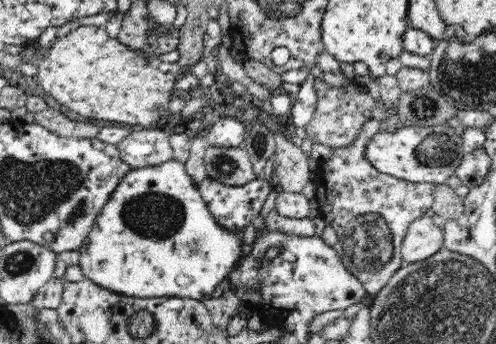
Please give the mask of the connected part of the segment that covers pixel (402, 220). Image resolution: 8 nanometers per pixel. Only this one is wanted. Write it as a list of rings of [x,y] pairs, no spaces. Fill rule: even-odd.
[[[366,120],[350,145],[332,149],[328,159],[312,172],[320,215],[337,232],[333,247],[344,266],[362,281],[368,296],[375,296],[400,268],[401,244],[412,220],[424,216],[433,206],[432,183],[411,183],[380,173],[365,160],[365,147],[380,130],[380,122]]]

